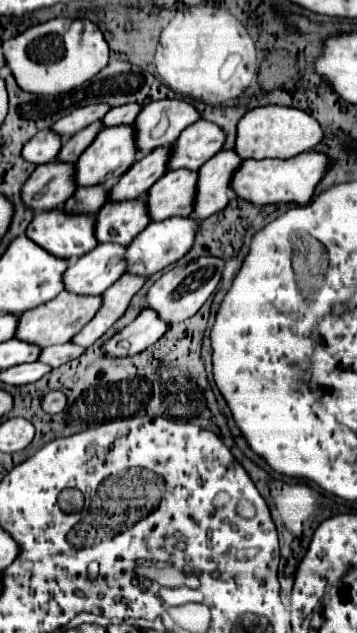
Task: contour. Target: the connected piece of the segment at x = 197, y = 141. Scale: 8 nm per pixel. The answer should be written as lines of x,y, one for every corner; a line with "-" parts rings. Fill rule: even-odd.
197,120
181,132
181,136
169,146
171,154
167,160
167,170
193,170
197,172
207,158
215,156
225,142
225,134
219,126

